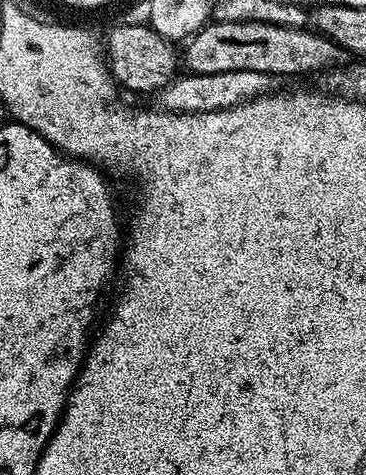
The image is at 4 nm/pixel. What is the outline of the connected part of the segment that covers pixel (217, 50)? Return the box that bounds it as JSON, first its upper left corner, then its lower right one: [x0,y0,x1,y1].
[182,22,345,78]

